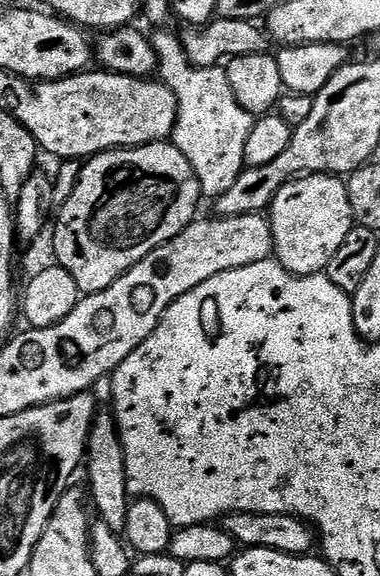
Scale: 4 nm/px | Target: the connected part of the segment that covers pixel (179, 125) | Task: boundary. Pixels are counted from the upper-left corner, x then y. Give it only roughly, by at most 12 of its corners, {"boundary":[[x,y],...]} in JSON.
{"boundary":[[155,29],[157,77],[178,101],[172,135],[203,175],[241,171],[255,115],[221,65],[195,69]]}

